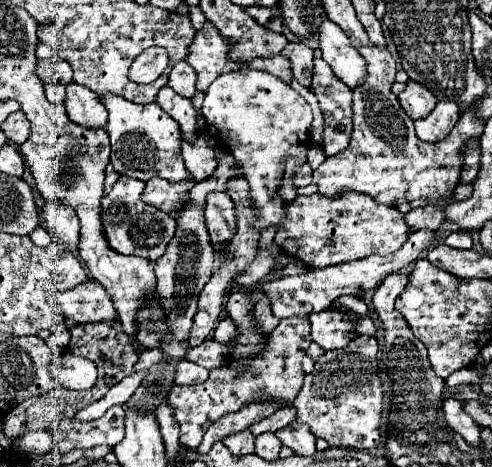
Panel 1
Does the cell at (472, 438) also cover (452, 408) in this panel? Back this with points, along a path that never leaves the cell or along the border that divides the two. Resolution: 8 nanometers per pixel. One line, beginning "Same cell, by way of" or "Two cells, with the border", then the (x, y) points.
Same cell, by way of (457, 424)

